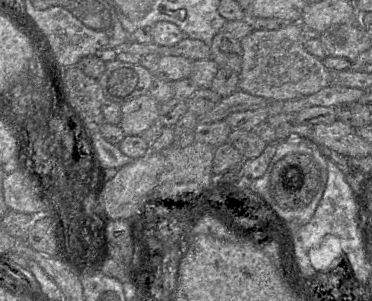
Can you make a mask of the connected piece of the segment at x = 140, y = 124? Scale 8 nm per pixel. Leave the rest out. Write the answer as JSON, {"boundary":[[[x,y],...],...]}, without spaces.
{"boundary":[[[144,94],[121,104],[120,127],[125,135],[141,135],[159,117],[159,103]]]}

